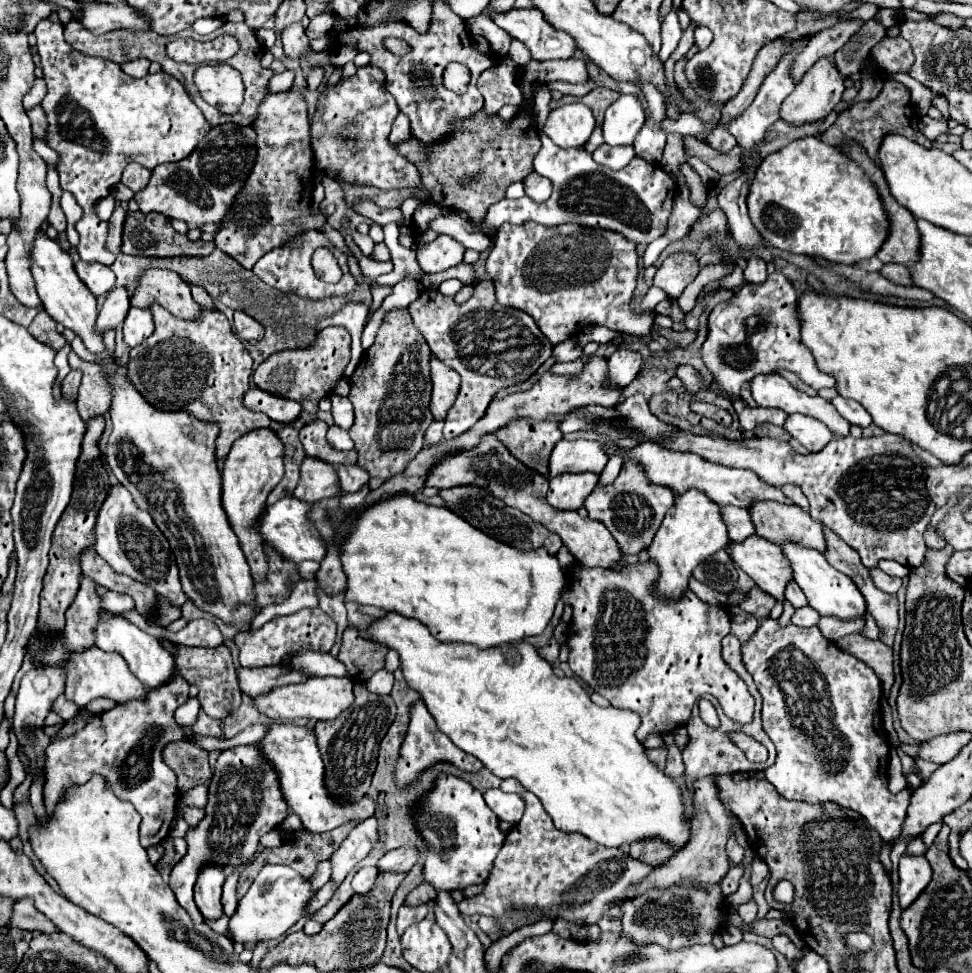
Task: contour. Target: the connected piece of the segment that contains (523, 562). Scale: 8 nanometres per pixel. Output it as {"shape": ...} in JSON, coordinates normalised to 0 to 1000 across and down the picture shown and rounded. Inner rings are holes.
{"shape":[[[407,510],[407,514],[395,514],[395,518],[387,518],[387,522],[379,522],[379,526],[370,526],[370,530],[366,530],[366,534],[362,534],[362,547],[356,551],[356,555],[352,559],[352,580],[354,580],[354,588],[358,592],[356,619],[383,621],[383,623],[391,623],[399,629],[409,629],[414,633],[432,637],[434,641],[438,641],[440,647],[451,658],[479,660],[479,662],[490,662],[494,666],[514,664],[514,662],[521,662],[521,660],[534,660],[537,656],[558,652],[560,645],[564,643],[568,631],[570,631],[570,623],[576,617],[578,604],[582,600],[582,592],[580,592],[580,586],[574,580],[574,573],[564,569],[562,563],[549,563],[549,565],[527,563],[527,561],[516,559],[516,557],[500,551],[498,547],[481,541],[479,534],[473,534],[467,526],[461,526],[459,522],[428,516],[424,510]]]}

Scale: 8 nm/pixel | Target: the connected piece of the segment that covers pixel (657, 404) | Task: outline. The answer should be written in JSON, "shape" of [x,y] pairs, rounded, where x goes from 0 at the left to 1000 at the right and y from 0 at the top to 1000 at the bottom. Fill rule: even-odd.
{"shape":[[[685,401],[685,403],[679,403],[679,405],[671,405],[671,407],[669,407],[669,411],[667,411],[667,417],[669,417],[669,423],[671,423],[677,432],[681,432],[681,434],[685,434],[685,436],[691,436],[691,438],[695,438],[695,440],[700,440],[700,442],[712,444],[712,446],[747,448],[747,450],[755,450],[755,452],[780,450],[780,448],[790,448],[790,450],[813,452],[813,446],[811,446],[807,440],[802,440],[802,438],[794,438],[794,436],[788,436],[788,438],[778,438],[774,444],[767,444],[767,442],[761,438],[761,434],[757,432],[757,423],[755,423],[755,417],[753,417],[753,413],[751,413],[751,411],[741,409],[741,407],[737,407],[735,403],[730,403],[730,401],[726,401],[724,405],[720,405],[720,407],[722,407],[722,411],[730,413],[730,415],[737,415],[737,417],[741,417],[741,419],[745,419],[745,421],[749,421],[749,423],[753,425],[753,430],[755,430],[755,432],[753,432],[753,436],[751,436],[751,438],[743,438],[743,436],[739,436],[739,434],[735,434],[735,432],[728,432],[728,430],[724,430],[724,428],[714,425],[714,423],[710,421],[710,413],[712,413],[716,407],[708,405],[706,401],[702,401],[702,403],[695,403],[695,401]],[[724,405],[726,405],[726,409],[724,409]]]}

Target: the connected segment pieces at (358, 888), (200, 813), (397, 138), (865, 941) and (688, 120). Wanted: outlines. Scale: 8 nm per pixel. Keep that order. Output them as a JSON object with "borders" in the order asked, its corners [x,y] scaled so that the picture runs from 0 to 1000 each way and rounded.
{"borders":[[[[372,892],[370,896],[366,896],[364,904],[362,904],[362,913],[366,919],[381,919],[387,911],[387,900],[391,896],[387,892]]],[[[189,828],[189,830],[187,830],[187,839],[189,839],[189,843],[191,843],[195,849],[202,849],[202,847],[204,847],[204,845],[210,841],[210,832]]],[[[409,117],[407,123],[405,123],[405,129],[403,129],[403,136],[401,136],[401,146],[403,148],[409,148],[409,146],[416,146],[420,144],[424,138],[422,138],[422,127],[420,127],[420,121],[416,117]]],[[[887,958],[872,960],[870,962],[870,970],[877,972],[879,976],[883,976],[883,978],[891,978],[897,972],[897,964],[893,964],[893,960],[887,960]]],[[[700,117],[695,123],[691,123],[691,121],[683,121],[681,125],[679,125],[679,132],[685,136],[685,138],[700,138],[700,140],[718,140],[718,138],[722,138],[726,134],[734,134],[740,127],[740,124],[736,127],[729,127],[720,123],[720,121],[716,121],[714,117]]]]}

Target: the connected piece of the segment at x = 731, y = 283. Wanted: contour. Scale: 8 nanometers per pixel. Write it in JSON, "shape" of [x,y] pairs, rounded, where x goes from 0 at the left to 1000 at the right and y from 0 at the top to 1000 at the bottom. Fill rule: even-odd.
{"shape":[[[756,269],[754,270],[756,273],[753,281],[743,288],[737,290],[734,299],[741,296],[754,297],[755,295],[763,292],[765,289],[764,277],[761,276],[761,274]]]}

